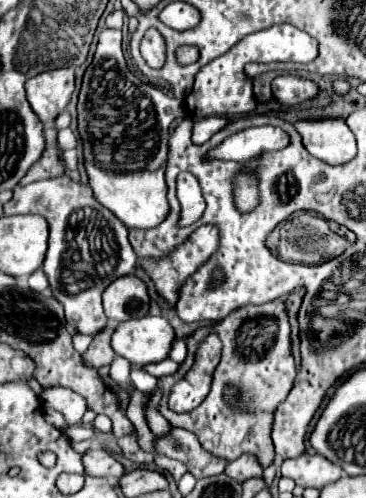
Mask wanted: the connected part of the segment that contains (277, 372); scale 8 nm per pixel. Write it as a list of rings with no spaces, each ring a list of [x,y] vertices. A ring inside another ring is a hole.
[[[276,299],[276,301],[268,301],[266,305],[246,305],[246,307],[240,307],[240,309],[232,311],[224,321],[214,325],[212,331],[220,337],[220,341],[224,345],[222,361],[220,361],[220,365],[214,371],[212,391],[208,393],[204,403],[200,407],[196,407],[194,411],[190,411],[190,413],[172,413],[168,409],[170,377],[164,377],[164,379],[160,379],[160,385],[164,387],[164,397],[160,401],[160,413],[168,419],[170,425],[192,431],[200,439],[202,447],[208,449],[210,453],[222,455],[228,461],[238,459],[242,453],[254,453],[264,463],[264,467],[268,467],[274,461],[274,447],[272,447],[272,439],[270,439],[274,409],[286,397],[286,393],[290,391],[290,387],[294,383],[294,377],[296,377],[296,365],[294,365],[292,349],[290,349],[290,321],[288,321],[286,305],[284,305],[282,299]],[[226,383],[234,383],[238,387],[244,387],[244,401],[246,401],[248,411],[238,411],[238,409],[234,411],[234,409],[230,409],[222,401],[222,389],[224,389]]]

